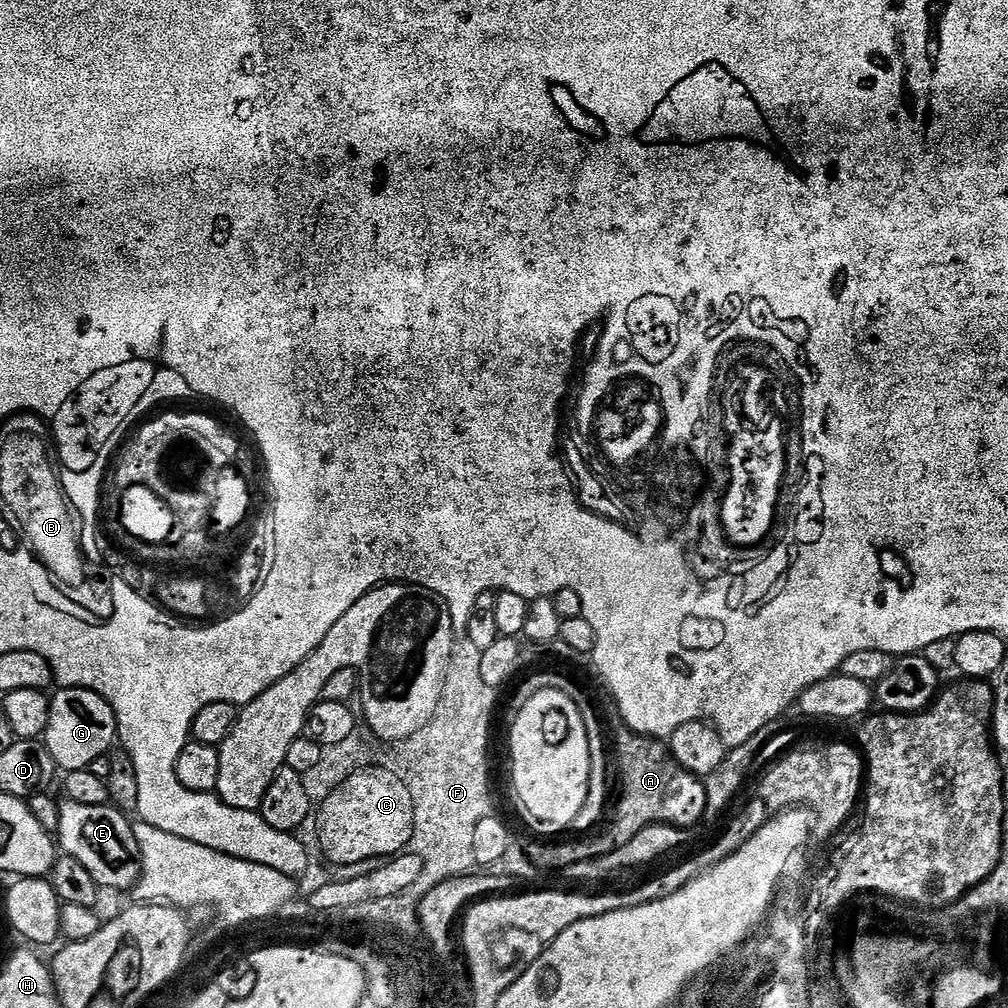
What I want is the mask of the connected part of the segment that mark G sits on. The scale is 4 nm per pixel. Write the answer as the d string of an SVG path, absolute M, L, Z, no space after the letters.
M60 688L57 696L51 697L52 705L50 706L50 722L46 722L46 730L43 734L44 745L50 750L54 758L57 769L61 773L91 768L94 758L102 758L113 751L112 743L117 743L116 719L114 710L106 698L99 696L94 690L85 688Z

